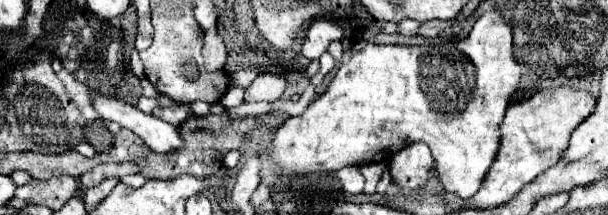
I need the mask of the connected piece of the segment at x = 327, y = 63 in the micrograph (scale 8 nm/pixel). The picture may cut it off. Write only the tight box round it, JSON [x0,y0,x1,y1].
[311,52,335,86]

